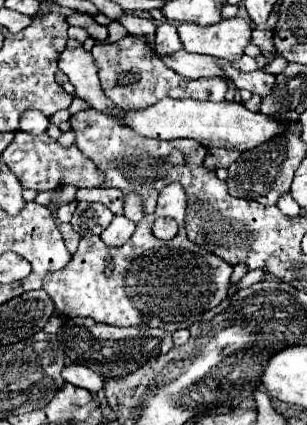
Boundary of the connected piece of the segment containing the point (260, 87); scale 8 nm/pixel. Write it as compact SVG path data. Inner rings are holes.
M213 58L215 62L219 62L219 66L225 70L225 76L239 88L239 90L249 90L253 94L259 94L259 96L265 96L273 82L275 82L275 76L269 74L265 68L257 68L255 72L239 72L237 68L231 68L231 64L227 60L219 60L219 58Z

